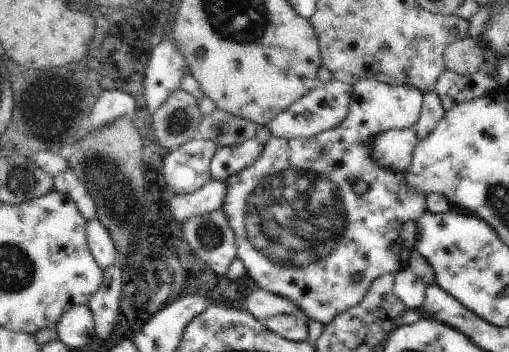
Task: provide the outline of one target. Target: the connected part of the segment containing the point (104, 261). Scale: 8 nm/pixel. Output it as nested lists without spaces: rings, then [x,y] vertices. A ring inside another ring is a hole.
[[[89,221],[85,227],[87,233],[87,247],[93,253],[93,259],[99,263],[101,269],[111,267],[113,263],[117,263],[117,247],[111,239],[111,235],[107,233],[107,229],[97,221]]]

